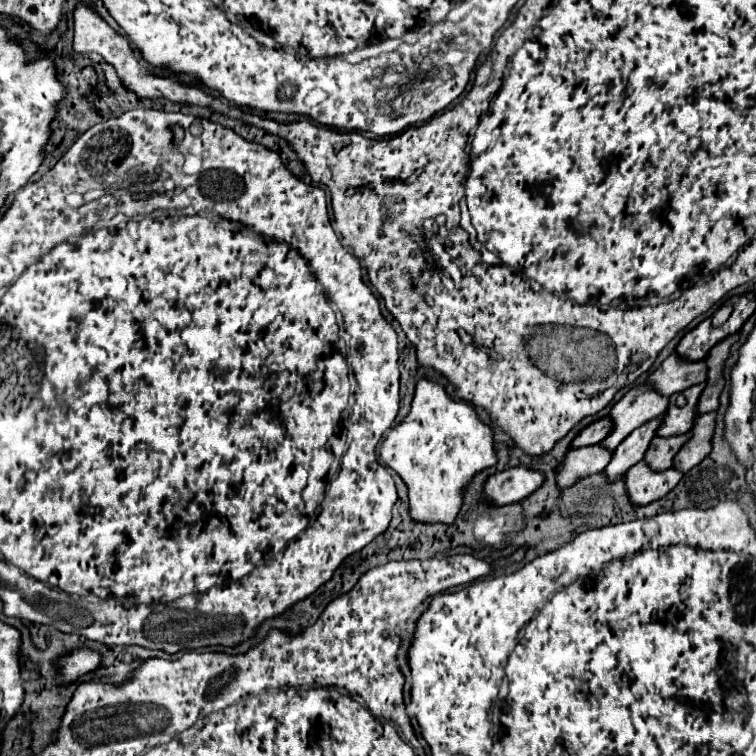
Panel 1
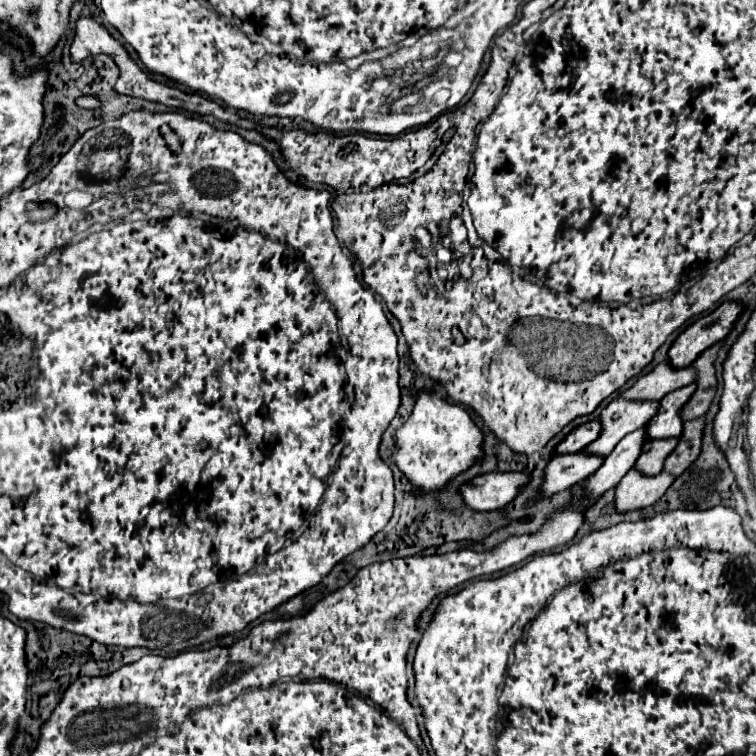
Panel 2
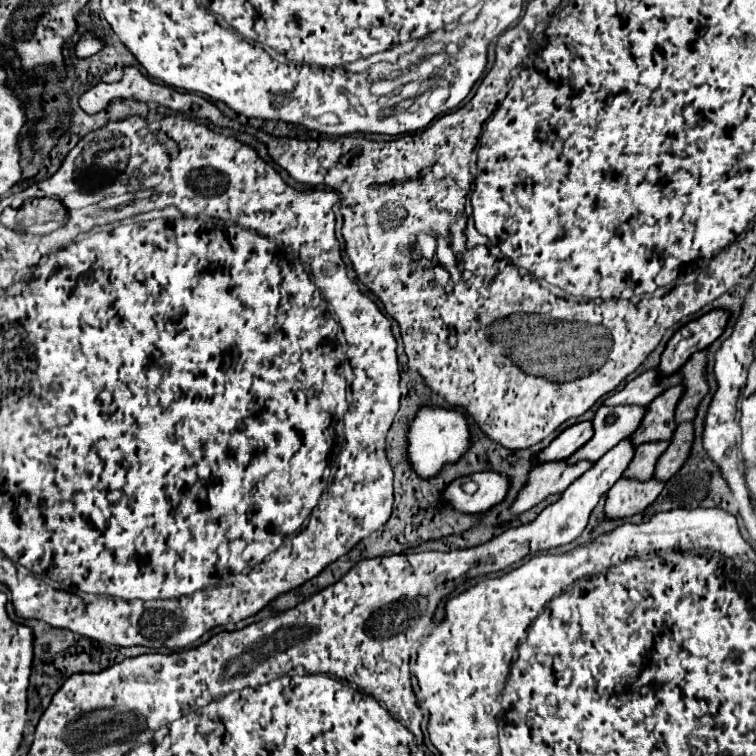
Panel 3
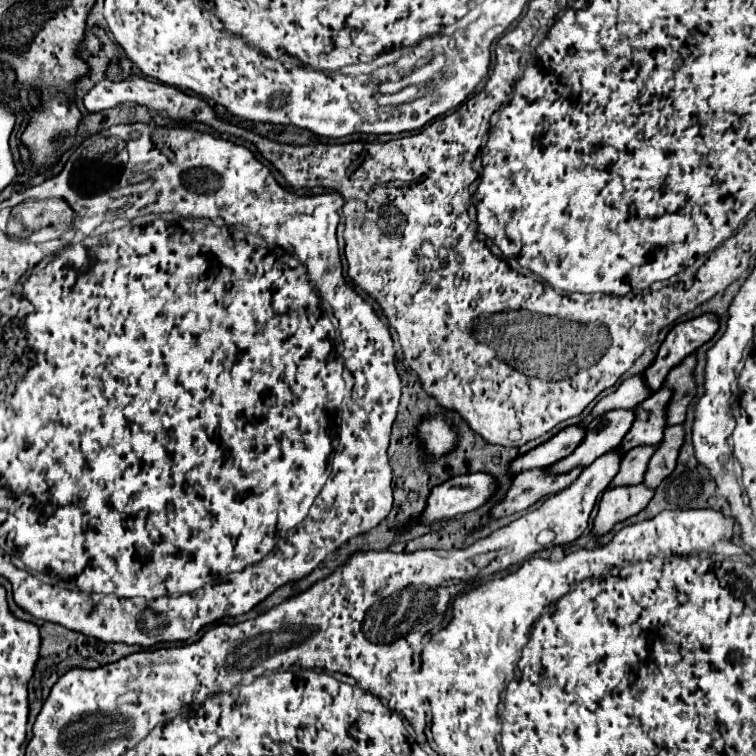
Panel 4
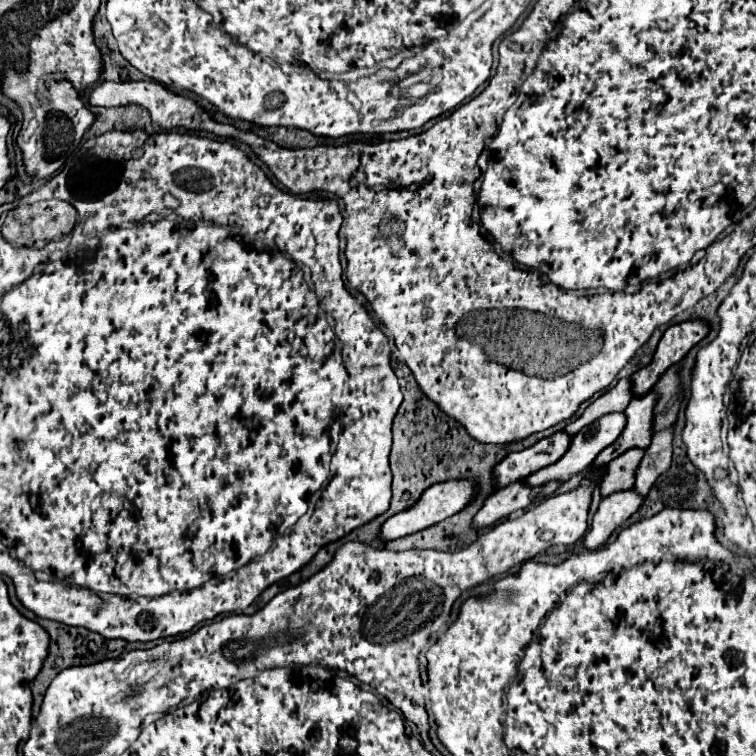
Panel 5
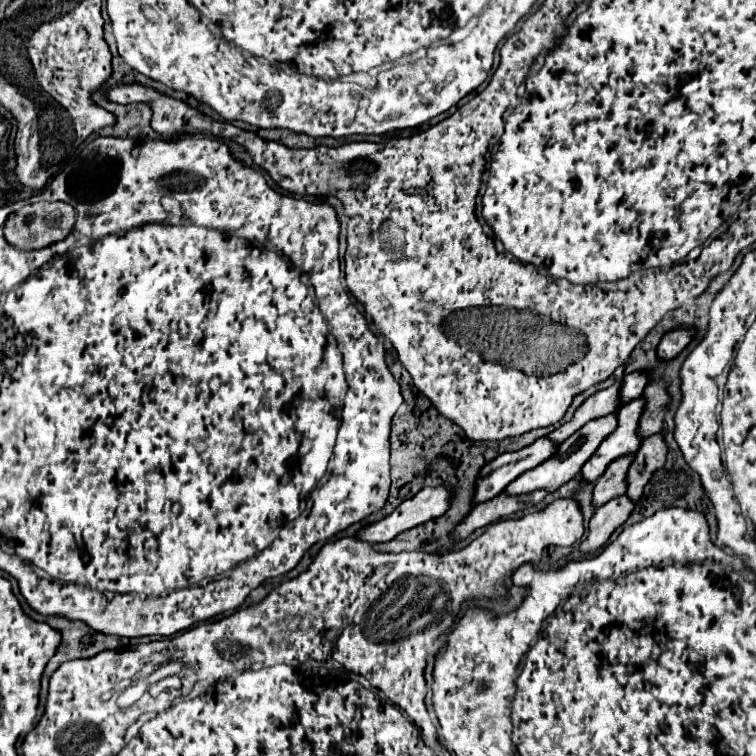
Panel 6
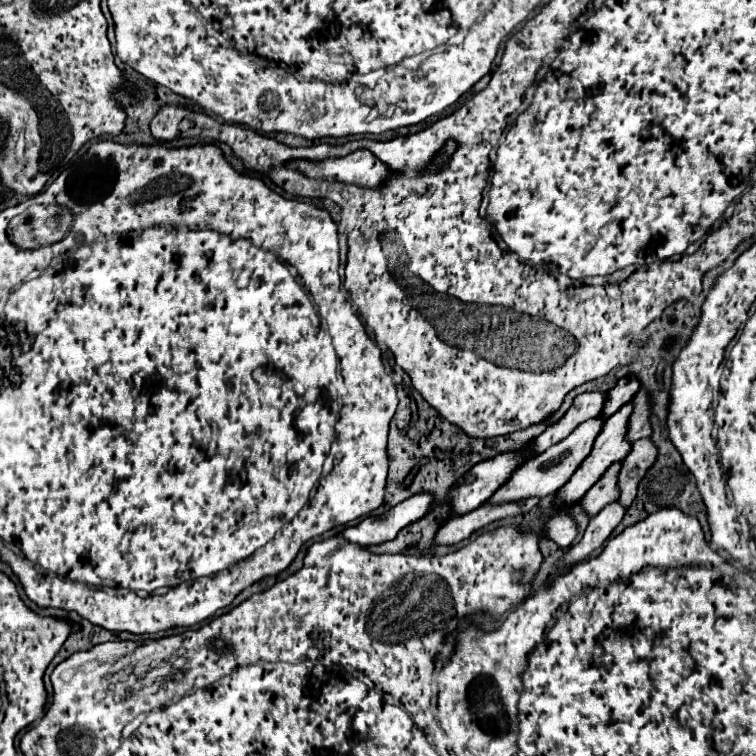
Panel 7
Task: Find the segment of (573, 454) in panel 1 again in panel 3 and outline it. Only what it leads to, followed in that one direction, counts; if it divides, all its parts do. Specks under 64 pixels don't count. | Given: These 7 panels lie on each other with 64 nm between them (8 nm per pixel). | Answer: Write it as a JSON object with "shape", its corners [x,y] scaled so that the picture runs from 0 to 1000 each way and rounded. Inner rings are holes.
{"shape":[[[746,608],[712,614],[698,624],[698,635],[693,646],[685,651],[683,661],[675,669],[677,680],[688,680],[717,664],[728,653],[746,651],[762,632],[767,632],[783,611],[762,611],[751,616]]]}

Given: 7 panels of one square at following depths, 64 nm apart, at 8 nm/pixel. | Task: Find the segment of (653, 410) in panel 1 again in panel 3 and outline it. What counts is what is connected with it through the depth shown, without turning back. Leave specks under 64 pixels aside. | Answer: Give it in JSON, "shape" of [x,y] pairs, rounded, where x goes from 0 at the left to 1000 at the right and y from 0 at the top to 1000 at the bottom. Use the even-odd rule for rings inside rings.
{"shape":[[[794,537],[783,556],[786,561],[783,582],[778,582],[772,593],[762,595],[759,603],[749,608],[749,614],[762,614],[767,608],[788,611],[820,582],[831,579],[844,566],[849,550],[852,537]]]}

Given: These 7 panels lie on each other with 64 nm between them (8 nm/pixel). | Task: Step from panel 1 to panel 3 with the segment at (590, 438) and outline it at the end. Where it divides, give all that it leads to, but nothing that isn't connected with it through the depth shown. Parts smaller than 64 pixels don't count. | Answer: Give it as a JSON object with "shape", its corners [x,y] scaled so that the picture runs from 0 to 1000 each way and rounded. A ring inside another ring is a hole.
{"shape":[[[765,558],[765,561],[743,569],[728,585],[728,590],[714,595],[709,601],[709,611],[720,614],[720,611],[730,611],[730,608],[749,608],[767,590],[772,590],[780,579],[783,579],[783,558]]]}

